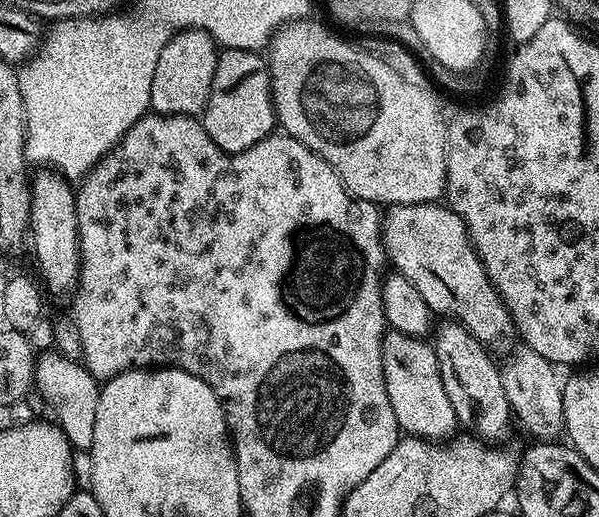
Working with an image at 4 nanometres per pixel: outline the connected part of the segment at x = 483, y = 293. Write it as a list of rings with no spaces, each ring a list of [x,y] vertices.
[[[428,202],[388,207],[383,241],[392,269],[419,288],[419,296],[427,300],[434,315],[442,314],[442,319],[464,326],[486,344],[514,333],[515,325],[500,291],[489,279],[463,220],[448,205]]]

